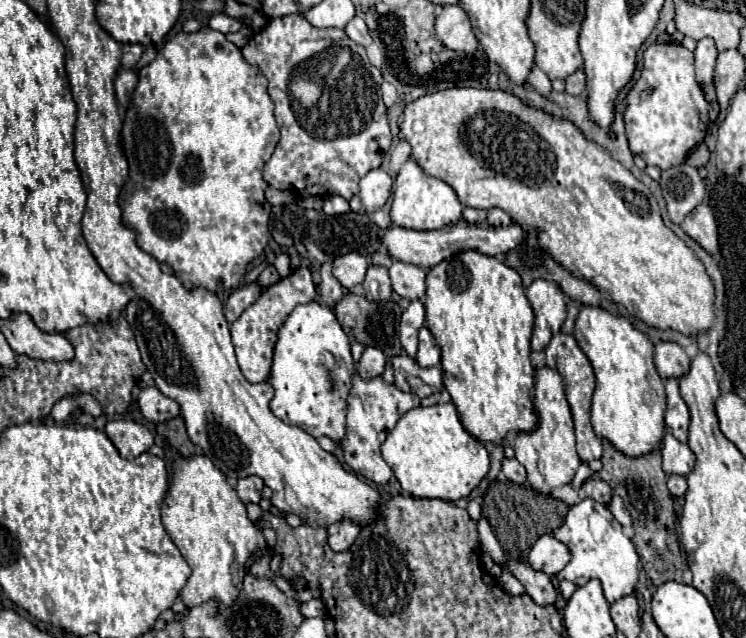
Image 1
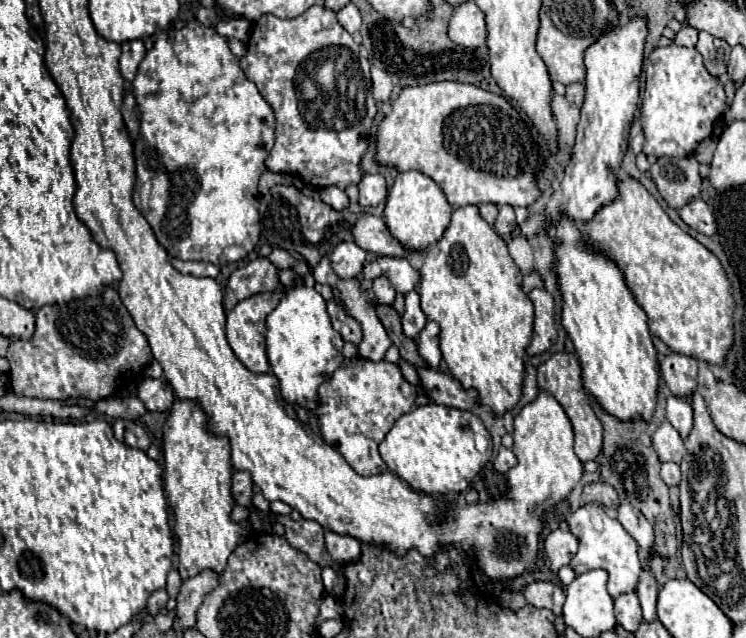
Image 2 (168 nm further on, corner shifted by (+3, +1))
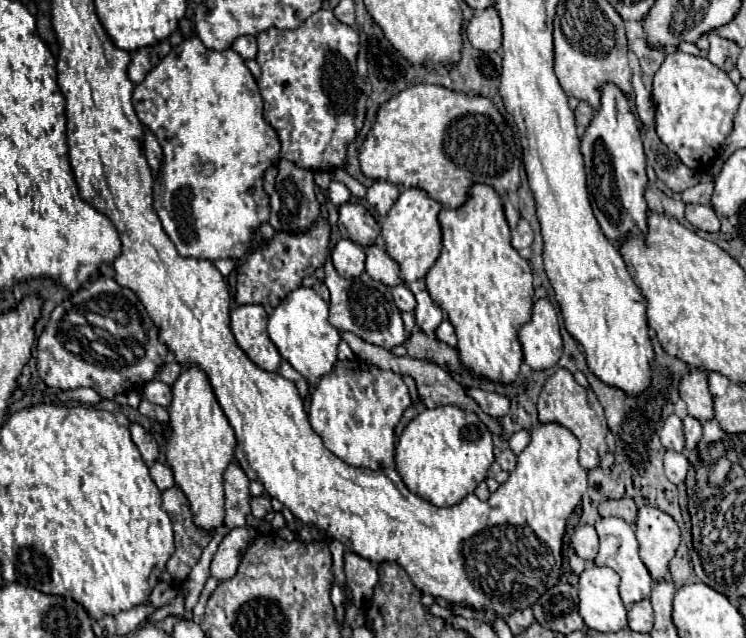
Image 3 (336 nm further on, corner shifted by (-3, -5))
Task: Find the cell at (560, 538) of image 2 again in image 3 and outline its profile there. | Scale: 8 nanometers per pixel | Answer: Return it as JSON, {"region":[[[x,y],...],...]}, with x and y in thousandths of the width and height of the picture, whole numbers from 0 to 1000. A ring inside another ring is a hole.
{"region":[[[784,821],[773,831],[771,837],[771,850],[768,850],[768,859],[771,865],[784,875],[784,878],[798,878],[798,868],[800,868],[800,859],[803,859],[803,840],[798,834],[795,824]]]}

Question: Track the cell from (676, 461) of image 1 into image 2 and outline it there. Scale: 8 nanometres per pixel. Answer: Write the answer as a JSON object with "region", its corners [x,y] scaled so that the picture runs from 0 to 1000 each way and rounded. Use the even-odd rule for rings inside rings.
{"region":[[[889,661],[881,677],[875,680],[875,702],[886,724],[905,724],[910,727],[918,715],[918,699],[910,677],[897,665]]]}

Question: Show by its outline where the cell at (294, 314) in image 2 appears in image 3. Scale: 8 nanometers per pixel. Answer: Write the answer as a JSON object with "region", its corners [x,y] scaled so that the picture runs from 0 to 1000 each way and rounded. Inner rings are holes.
{"region":[[[401,448],[385,458],[379,473],[374,473],[361,495],[361,530],[371,542],[379,564],[385,564],[398,583],[403,583],[414,602],[425,602],[428,592],[441,586],[446,571],[452,567],[452,542],[457,524],[441,508],[438,492],[441,480],[433,473],[433,467],[420,451]]]}

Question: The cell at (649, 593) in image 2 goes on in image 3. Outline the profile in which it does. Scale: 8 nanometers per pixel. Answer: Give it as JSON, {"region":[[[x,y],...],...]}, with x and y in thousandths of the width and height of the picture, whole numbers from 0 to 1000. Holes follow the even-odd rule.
{"region":[[[878,793],[857,796],[851,821],[859,878],[870,890],[875,909],[889,909],[897,900],[897,878],[905,871],[913,850],[913,831],[897,806],[878,799]]]}

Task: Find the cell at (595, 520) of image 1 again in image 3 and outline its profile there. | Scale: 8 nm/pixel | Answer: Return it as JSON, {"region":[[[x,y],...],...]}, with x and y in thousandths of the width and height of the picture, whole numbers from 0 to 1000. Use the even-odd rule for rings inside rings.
{"region":[[[808,812],[798,821],[798,831],[800,831],[803,846],[806,846],[798,884],[800,887],[816,887],[830,900],[830,906],[832,906],[832,937],[835,937],[838,950],[843,953],[846,947],[870,937],[873,922],[875,922],[875,906],[873,906],[867,887],[862,884],[862,878],[857,875],[857,856],[854,856],[851,831],[832,812]]]}

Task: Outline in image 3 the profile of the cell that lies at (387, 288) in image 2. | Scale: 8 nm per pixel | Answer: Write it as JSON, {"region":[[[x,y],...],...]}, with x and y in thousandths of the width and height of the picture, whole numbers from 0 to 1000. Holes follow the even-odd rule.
{"region":[[[535,445],[527,451],[527,467],[529,467],[529,476],[538,489],[554,489],[559,480],[554,458],[543,445]]]}

